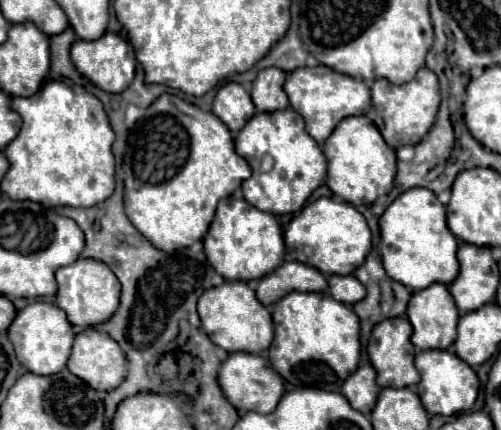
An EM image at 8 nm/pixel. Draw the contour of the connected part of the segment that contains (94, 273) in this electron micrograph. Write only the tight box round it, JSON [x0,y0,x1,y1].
[55,258,121,326]

